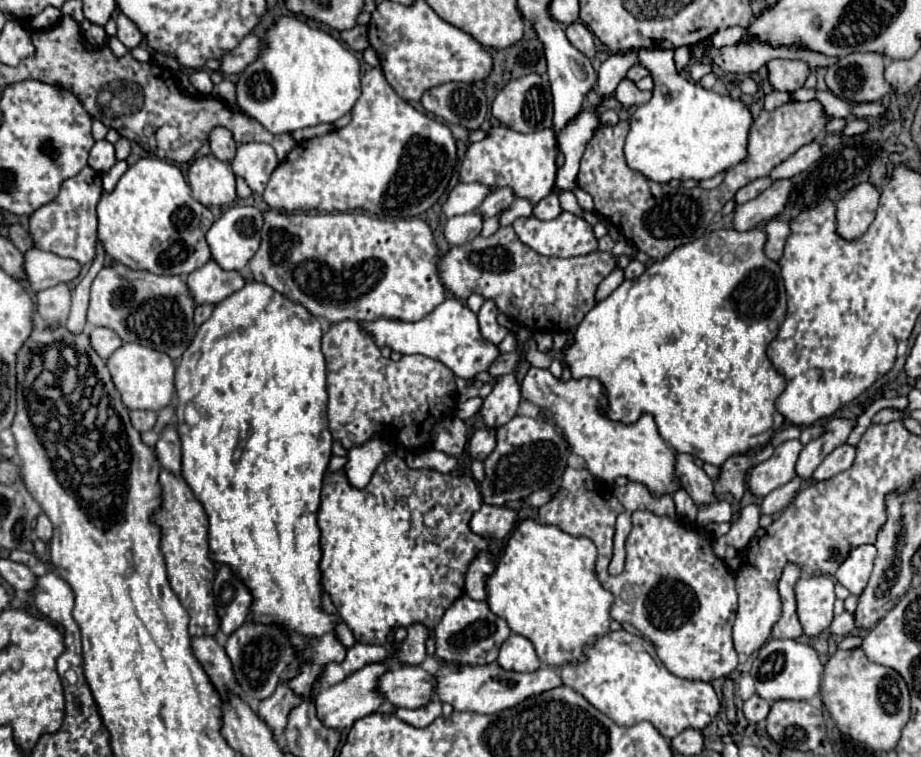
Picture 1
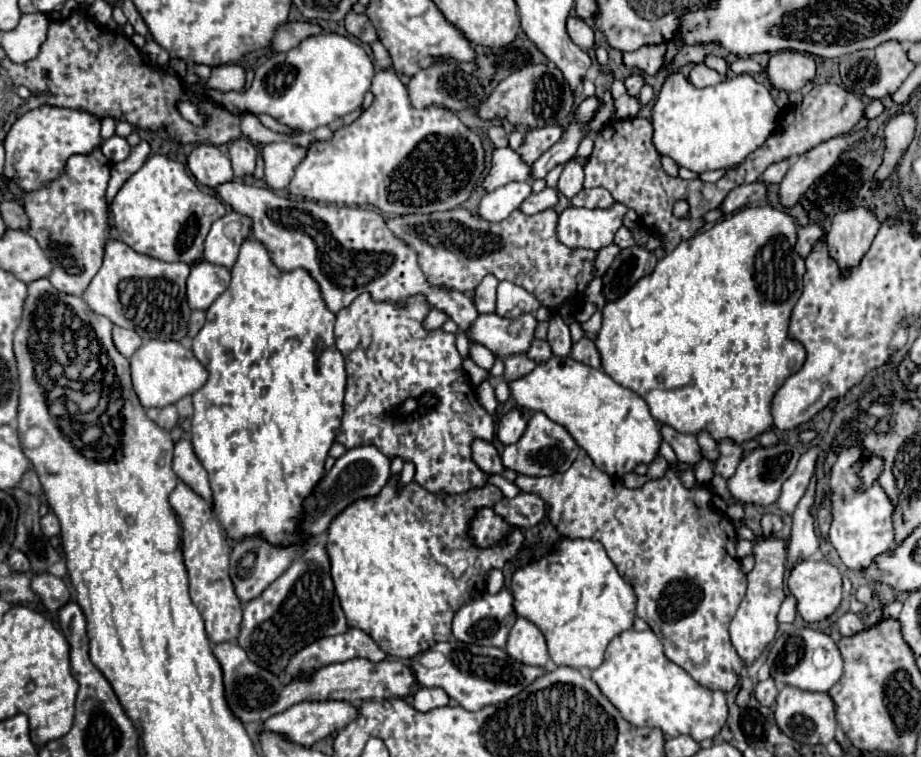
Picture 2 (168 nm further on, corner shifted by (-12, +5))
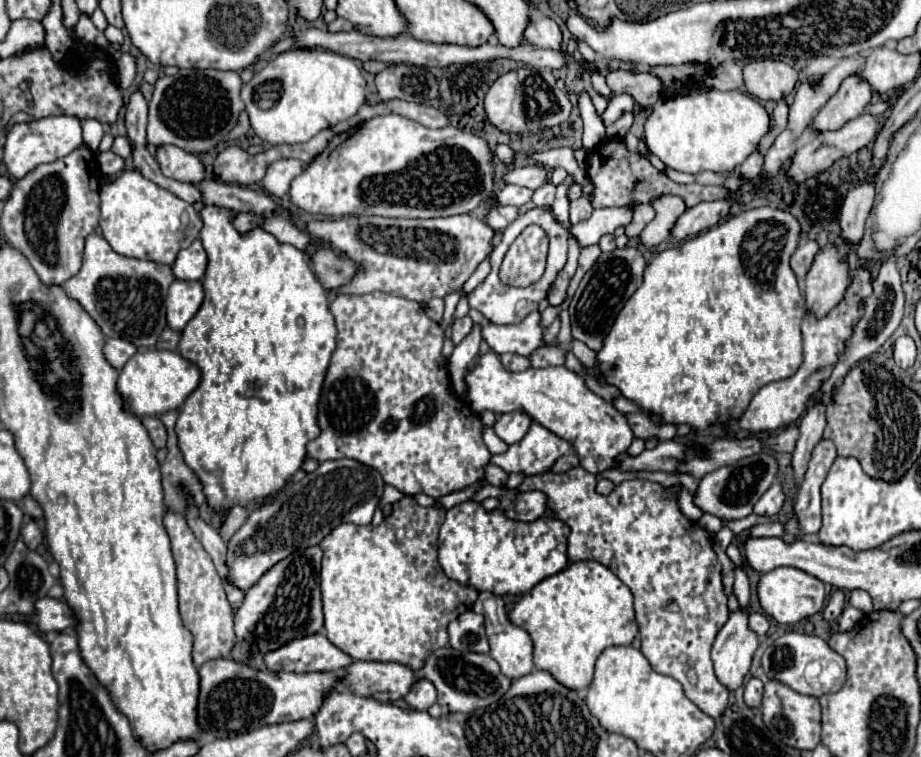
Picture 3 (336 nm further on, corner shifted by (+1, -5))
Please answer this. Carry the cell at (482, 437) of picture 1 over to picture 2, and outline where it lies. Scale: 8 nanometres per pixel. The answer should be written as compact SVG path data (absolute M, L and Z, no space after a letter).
M516 406L516 408L510 410L508 414L504 414L504 416L500 418L498 432L496 432L498 440L500 440L502 444L506 444L506 446L518 442L520 436L522 436L522 432L526 430L526 424L528 424L530 416L532 416L532 412L526 410L526 408L520 408L520 406Z

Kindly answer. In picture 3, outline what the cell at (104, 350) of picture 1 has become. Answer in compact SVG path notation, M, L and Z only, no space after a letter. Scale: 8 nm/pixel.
M107 338L105 346L103 346L103 354L105 354L107 362L117 370L121 370L135 352L137 352L137 348L131 342L125 342L121 338Z

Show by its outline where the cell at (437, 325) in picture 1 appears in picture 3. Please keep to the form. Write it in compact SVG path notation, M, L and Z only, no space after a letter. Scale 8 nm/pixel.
M533 312L525 320L509 326L483 324L481 336L495 354L513 352L519 356L529 356L533 350L543 346L543 328L539 326L539 320L539 312Z

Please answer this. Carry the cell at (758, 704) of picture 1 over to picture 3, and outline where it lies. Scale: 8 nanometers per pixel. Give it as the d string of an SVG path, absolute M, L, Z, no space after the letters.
M751 678L745 684L745 704L749 708L759 708L761 706L761 698L763 698L763 682L759 678Z

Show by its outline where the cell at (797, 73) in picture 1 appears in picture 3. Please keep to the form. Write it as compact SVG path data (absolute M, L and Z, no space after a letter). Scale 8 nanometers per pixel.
M753 60L745 64L743 68L743 78L747 92L757 98L757 100L783 100L787 94L793 92L799 74L793 66L785 64L783 60Z

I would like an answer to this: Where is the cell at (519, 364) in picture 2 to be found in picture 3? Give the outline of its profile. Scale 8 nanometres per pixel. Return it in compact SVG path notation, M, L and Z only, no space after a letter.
M501 354L501 364L509 370L509 372L523 372L527 370L531 364L525 356L519 356L519 354Z

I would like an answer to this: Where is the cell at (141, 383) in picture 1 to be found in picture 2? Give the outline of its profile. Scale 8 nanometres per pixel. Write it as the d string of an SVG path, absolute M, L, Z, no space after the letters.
M150 340L142 344L130 358L130 370L132 370L134 390L140 398L140 404L146 410L154 406L162 408L162 406L176 404L180 398L194 394L208 380L208 372L198 362L194 352L174 340Z

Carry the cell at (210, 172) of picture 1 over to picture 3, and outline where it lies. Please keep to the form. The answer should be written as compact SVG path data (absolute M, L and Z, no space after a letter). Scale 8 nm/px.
M161 146L157 150L157 162L165 176L179 182L199 184L201 180L205 180L205 166L201 164L201 160L177 146Z

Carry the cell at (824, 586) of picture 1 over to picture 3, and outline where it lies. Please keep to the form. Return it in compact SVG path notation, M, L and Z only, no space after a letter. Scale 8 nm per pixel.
M781 566L761 576L759 580L759 602L761 608L773 616L779 624L795 624L799 620L811 618L813 614L821 612L825 606L825 588L823 582L805 574L803 570Z

